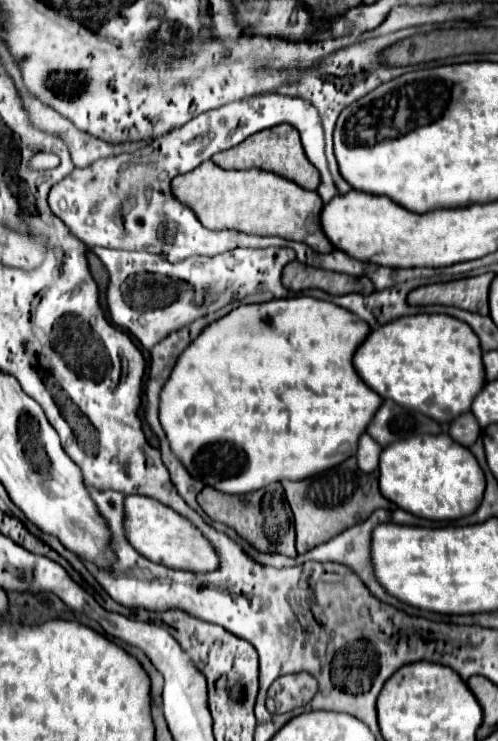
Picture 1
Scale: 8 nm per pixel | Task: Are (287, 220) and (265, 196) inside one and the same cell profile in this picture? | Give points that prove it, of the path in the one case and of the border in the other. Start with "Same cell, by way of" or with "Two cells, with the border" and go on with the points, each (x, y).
Same cell, by way of (278, 207)

